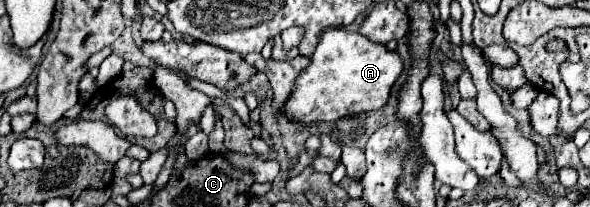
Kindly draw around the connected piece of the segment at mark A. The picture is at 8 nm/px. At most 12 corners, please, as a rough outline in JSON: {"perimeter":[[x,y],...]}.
{"perimeter":[[327,31],[285,113],[301,123],[381,109],[397,51]]}

